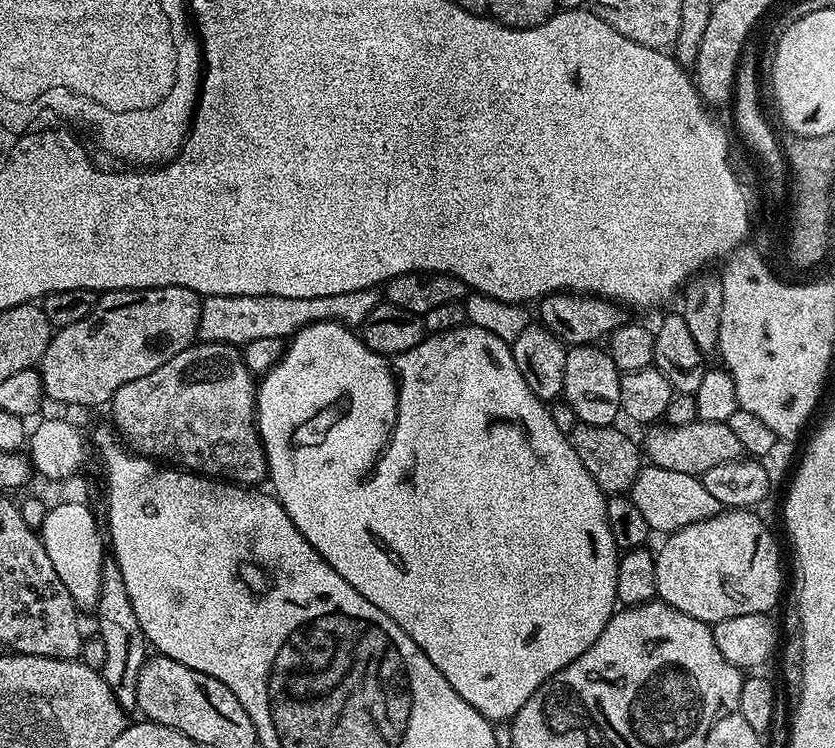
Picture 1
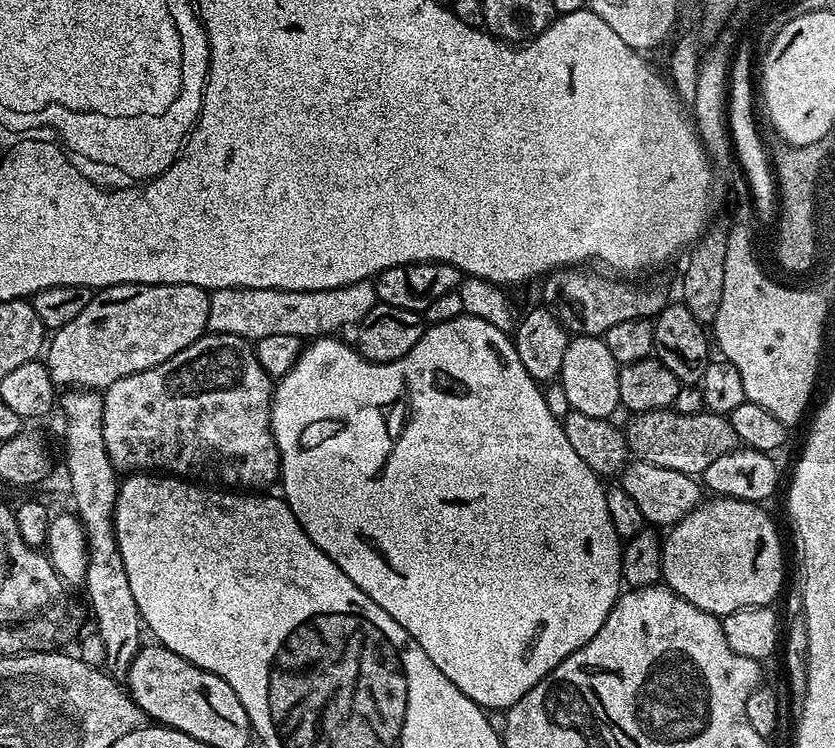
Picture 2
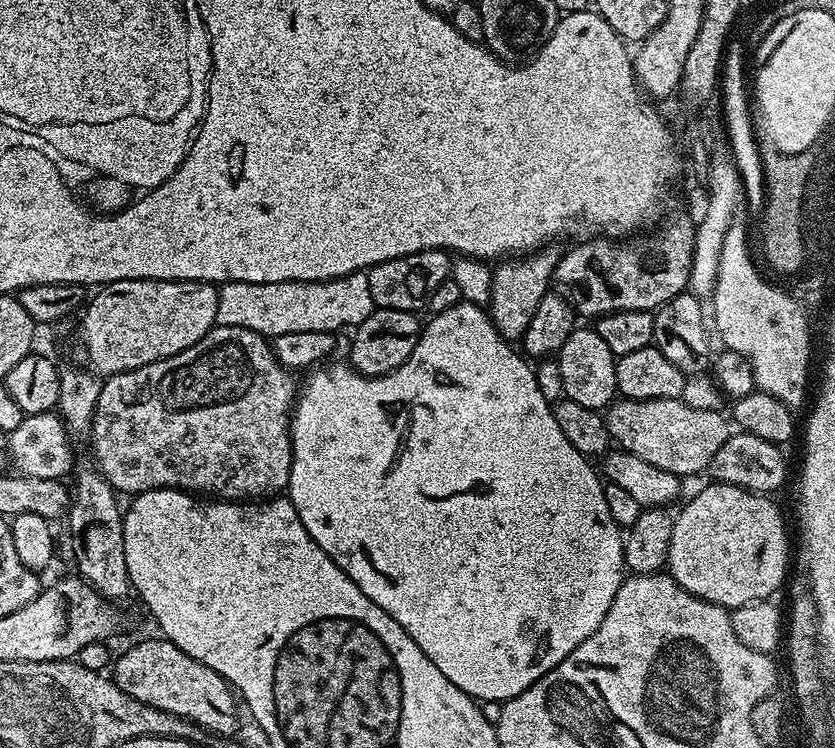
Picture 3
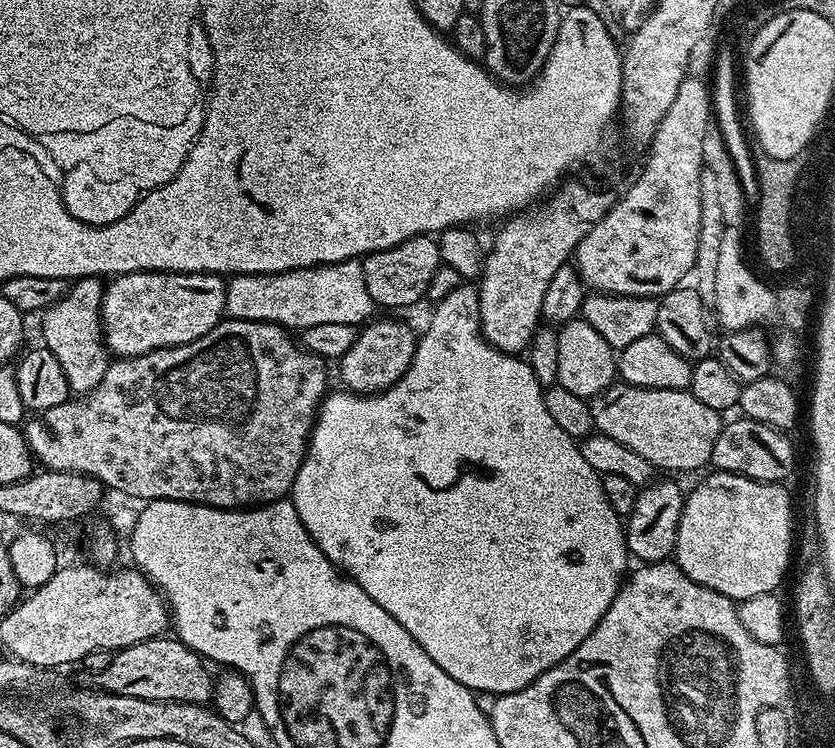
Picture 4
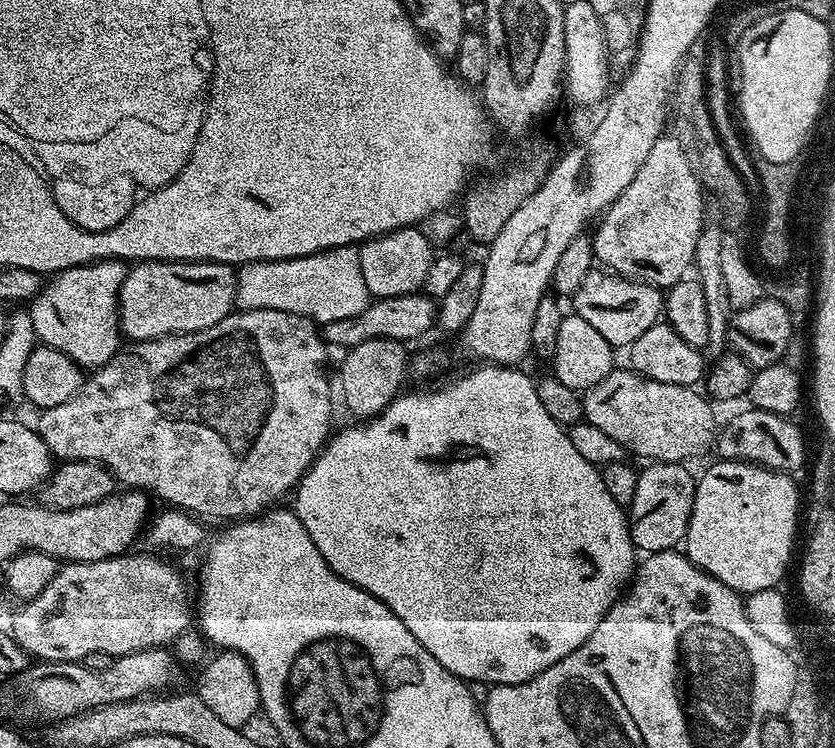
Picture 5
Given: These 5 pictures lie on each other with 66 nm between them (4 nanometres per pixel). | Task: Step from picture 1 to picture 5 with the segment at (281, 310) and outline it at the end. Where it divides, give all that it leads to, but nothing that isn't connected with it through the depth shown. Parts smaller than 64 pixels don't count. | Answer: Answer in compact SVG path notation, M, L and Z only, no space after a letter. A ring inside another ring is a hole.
M347 244L318 254L289 260L259 260L236 268L236 308L250 310L282 310L286 314L305 316L307 320L323 326L342 318L354 318L362 314L370 303L366 282L362 278L362 262L359 247Z

